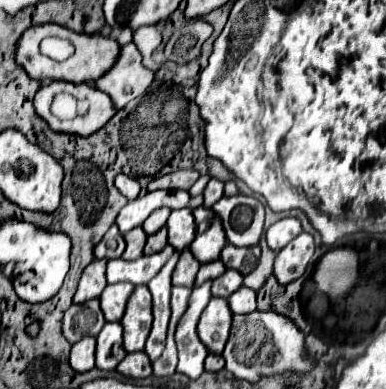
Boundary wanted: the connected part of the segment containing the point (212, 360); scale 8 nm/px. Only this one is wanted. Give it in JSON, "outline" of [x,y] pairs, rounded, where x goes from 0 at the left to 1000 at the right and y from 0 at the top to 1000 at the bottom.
{"outline":[[[541,910],[541,915],[531,920],[531,951],[536,951],[536,956],[567,956],[578,941],[583,941],[583,925],[578,925],[578,915],[567,915],[567,910]]]}

